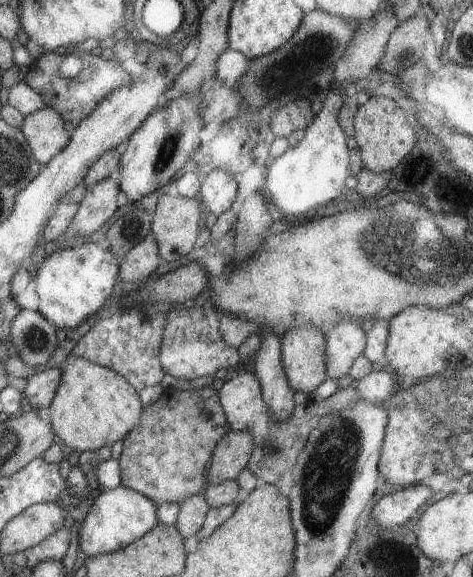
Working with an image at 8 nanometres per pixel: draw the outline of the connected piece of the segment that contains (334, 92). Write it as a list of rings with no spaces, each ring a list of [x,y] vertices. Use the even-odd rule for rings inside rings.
[[[345,88],[330,89],[322,101],[322,108],[313,122],[304,130],[304,137],[297,146],[289,147],[265,169],[263,189],[273,201],[273,206],[287,218],[307,214],[309,210],[337,200],[345,190],[345,180],[350,171],[350,148],[347,136],[338,123],[338,112],[347,96]]]

